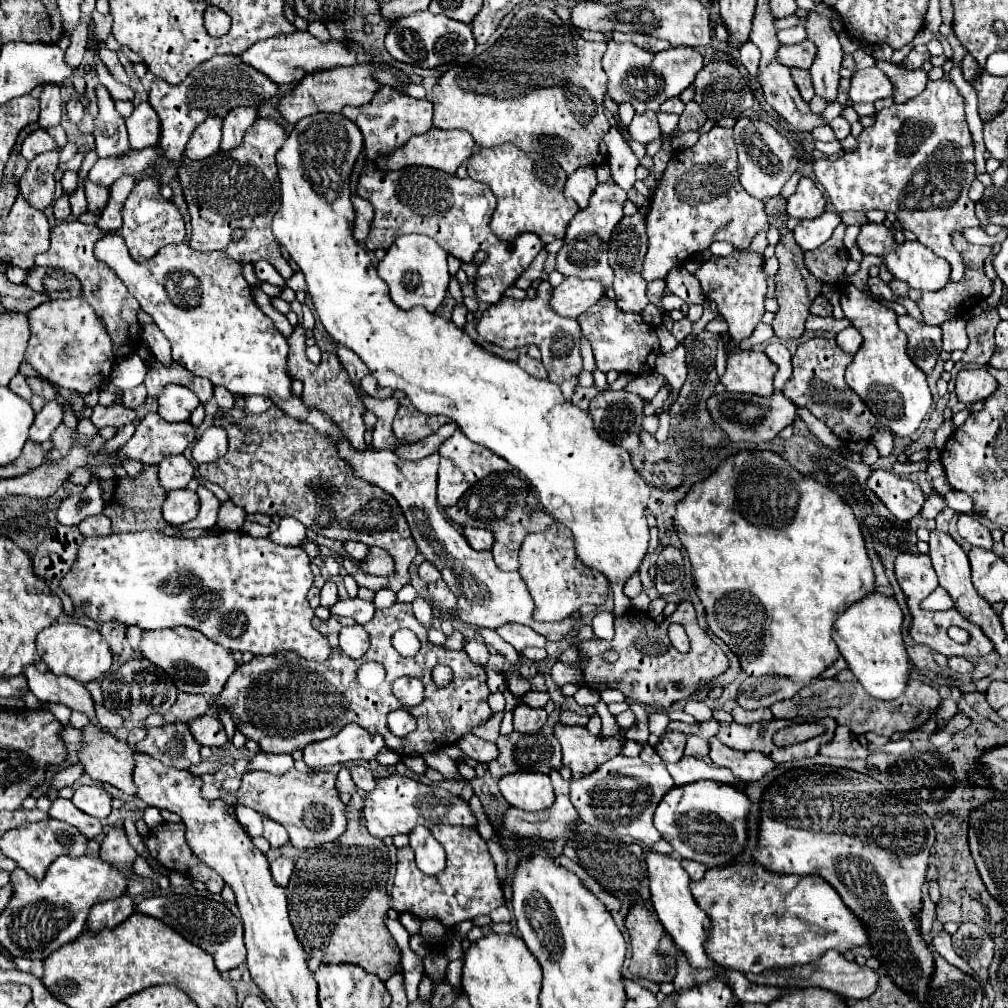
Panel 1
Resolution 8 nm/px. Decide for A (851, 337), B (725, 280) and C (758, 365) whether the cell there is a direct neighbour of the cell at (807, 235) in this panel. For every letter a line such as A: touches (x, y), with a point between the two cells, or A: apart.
A: apart
B: apart
C: apart

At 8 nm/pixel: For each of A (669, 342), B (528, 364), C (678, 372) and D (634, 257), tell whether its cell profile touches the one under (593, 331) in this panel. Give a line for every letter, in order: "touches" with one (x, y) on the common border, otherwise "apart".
A: touches (659, 341)
B: apart
C: touches (656, 360)
D: touches (625, 311)

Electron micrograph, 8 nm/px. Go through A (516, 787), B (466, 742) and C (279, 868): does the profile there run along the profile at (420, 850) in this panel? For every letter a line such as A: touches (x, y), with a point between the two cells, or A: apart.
A: apart
B: apart
C: apart

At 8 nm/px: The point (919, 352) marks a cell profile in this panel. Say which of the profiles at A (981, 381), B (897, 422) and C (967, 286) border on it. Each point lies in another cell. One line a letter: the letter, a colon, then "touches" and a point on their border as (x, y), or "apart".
A: apart
B: touches (906, 348)
C: touches (931, 324)

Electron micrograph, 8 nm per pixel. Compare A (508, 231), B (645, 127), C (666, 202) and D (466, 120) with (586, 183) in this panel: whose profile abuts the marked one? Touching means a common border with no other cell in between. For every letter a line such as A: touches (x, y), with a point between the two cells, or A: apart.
A: touches (567, 196)
B: apart
C: apart
D: touches (582, 166)

